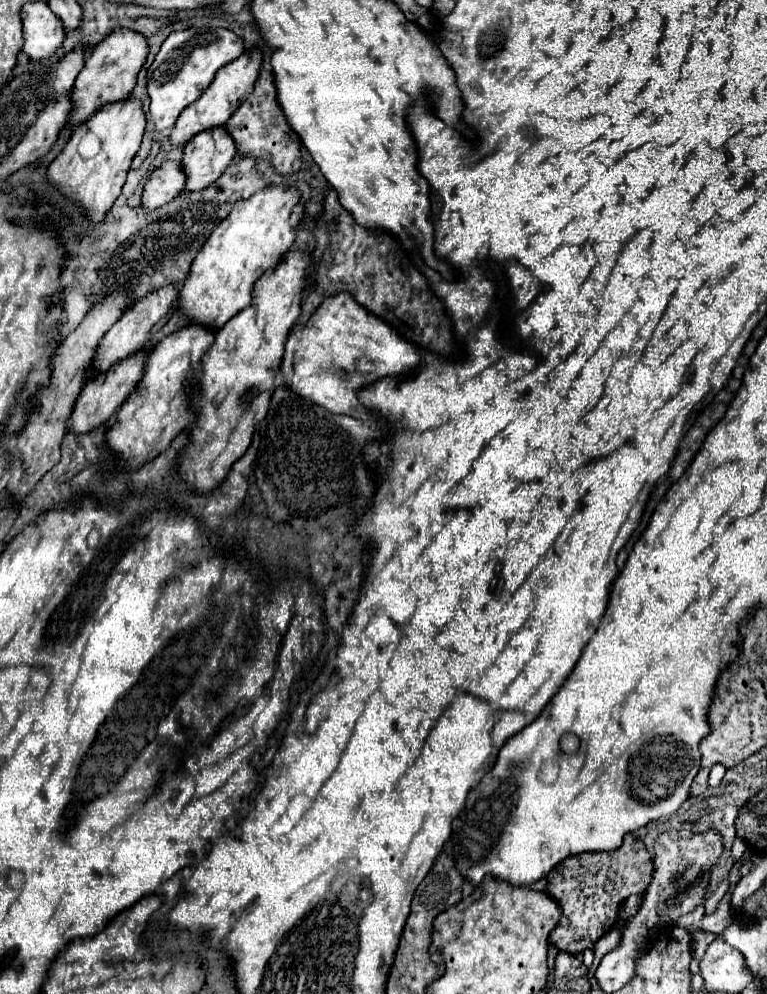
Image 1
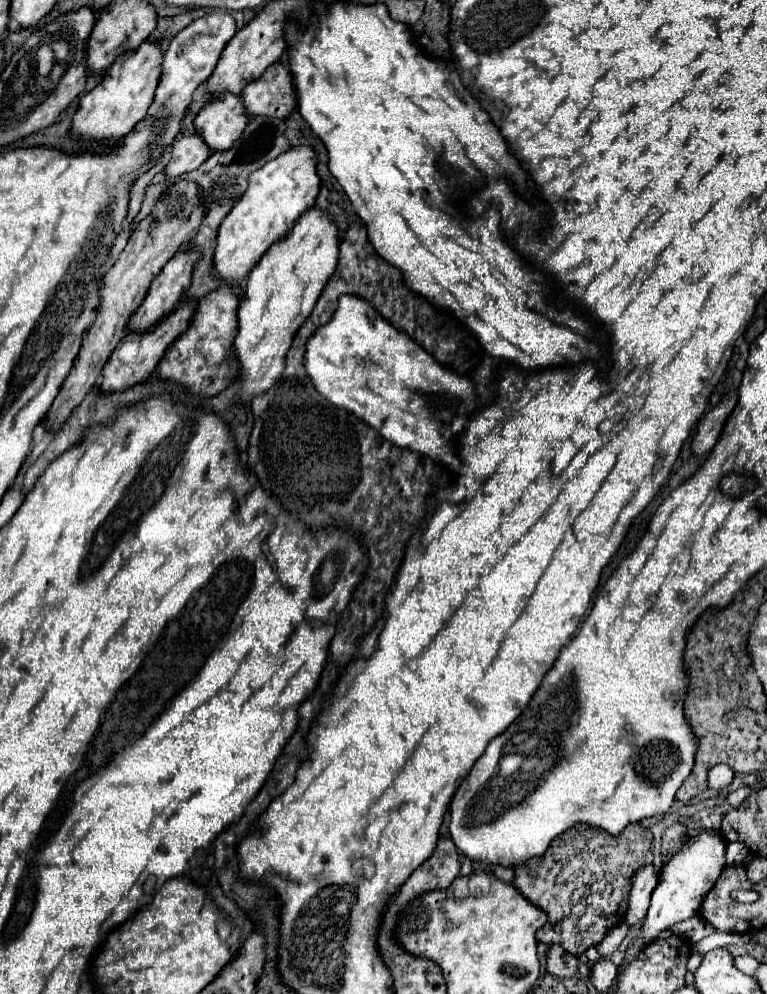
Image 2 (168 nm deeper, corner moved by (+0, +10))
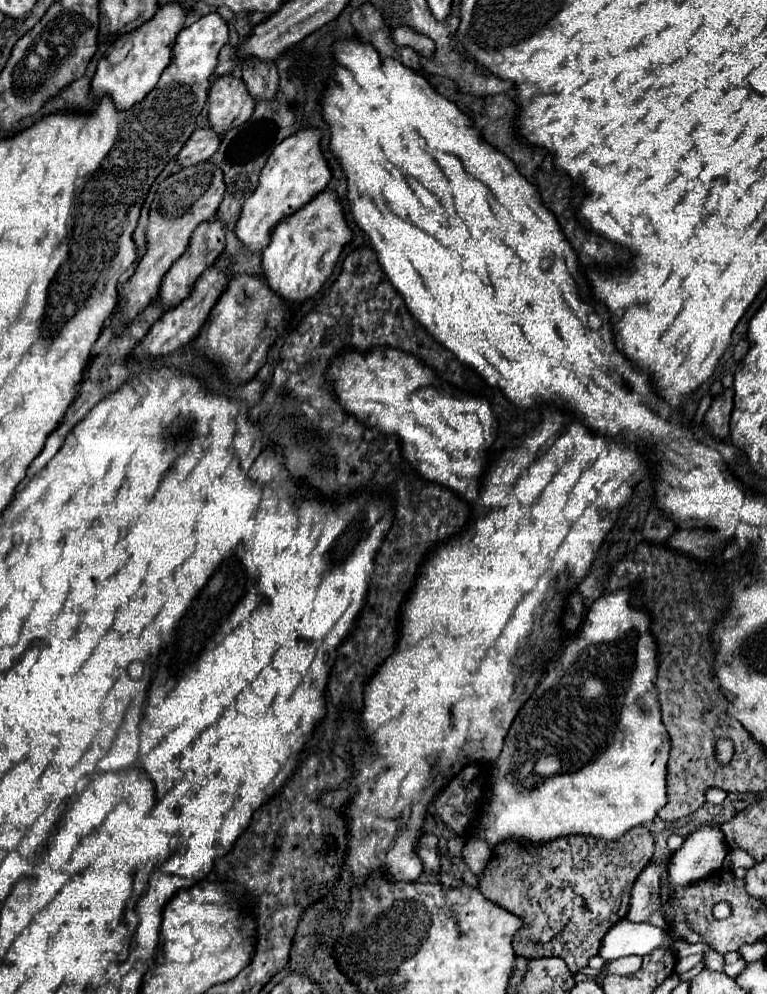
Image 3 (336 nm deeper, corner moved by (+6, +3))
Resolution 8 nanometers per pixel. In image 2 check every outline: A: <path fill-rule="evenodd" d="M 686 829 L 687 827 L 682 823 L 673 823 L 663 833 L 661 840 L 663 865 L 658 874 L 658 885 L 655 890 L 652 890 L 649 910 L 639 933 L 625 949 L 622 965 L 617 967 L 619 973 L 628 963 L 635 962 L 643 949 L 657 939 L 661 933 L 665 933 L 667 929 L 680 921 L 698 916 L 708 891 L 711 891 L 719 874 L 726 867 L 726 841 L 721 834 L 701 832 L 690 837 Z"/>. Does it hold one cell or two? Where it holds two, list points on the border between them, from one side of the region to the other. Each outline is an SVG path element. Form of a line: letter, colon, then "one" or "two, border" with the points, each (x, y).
A: two, border (690, 837), (677, 852), (663, 865)

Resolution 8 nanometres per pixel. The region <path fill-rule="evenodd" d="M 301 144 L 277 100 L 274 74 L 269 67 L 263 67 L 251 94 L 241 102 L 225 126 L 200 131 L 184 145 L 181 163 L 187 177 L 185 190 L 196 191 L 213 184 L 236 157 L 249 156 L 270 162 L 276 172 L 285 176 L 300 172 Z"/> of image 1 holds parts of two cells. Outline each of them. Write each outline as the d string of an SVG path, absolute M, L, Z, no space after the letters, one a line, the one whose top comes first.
M269 67L261 69L251 94L241 102L224 127L236 144L238 157L249 156L255 157L255 160L258 161L270 162L276 172L285 176L300 172L302 142L287 122L279 105L274 74Z
M223 125L200 131L184 147L181 163L187 177L185 190L188 191L213 184L238 157L236 144Z

